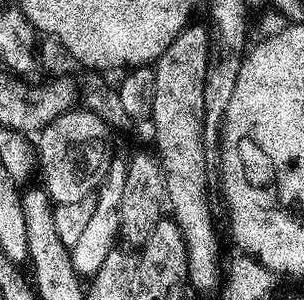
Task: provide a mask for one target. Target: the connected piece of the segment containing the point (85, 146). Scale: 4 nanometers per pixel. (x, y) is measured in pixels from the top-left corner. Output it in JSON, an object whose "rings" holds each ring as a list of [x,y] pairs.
{"rings":[[[71,110],[57,116],[48,127],[42,129],[36,140],[36,160],[40,165],[40,176],[45,191],[50,193],[50,199],[54,204],[64,202],[80,202],[80,198],[94,196],[98,189],[102,187],[110,165],[115,163],[114,140],[112,128],[101,120],[95,113],[87,110]]]}

